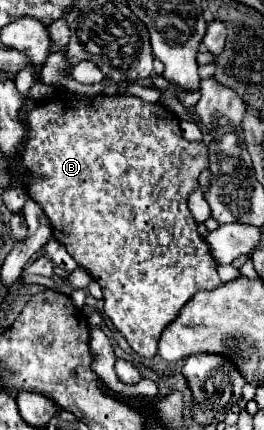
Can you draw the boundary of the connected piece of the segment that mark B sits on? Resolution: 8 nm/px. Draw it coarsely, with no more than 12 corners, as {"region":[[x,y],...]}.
{"region":[[62,92],[17,162],[143,358],[221,284],[209,164],[136,96]]}

